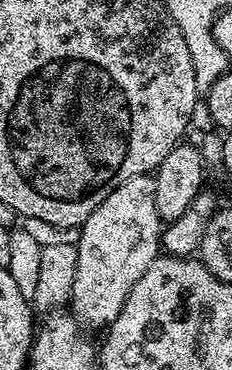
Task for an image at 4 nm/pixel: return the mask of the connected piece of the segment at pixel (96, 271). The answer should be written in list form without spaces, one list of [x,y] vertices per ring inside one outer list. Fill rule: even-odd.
[[[152,175],[132,176],[123,182],[87,217],[76,233],[78,261],[71,299],[71,312],[86,329],[108,329],[127,302],[135,282],[147,274],[161,247],[163,222],[155,210],[155,182]]]

